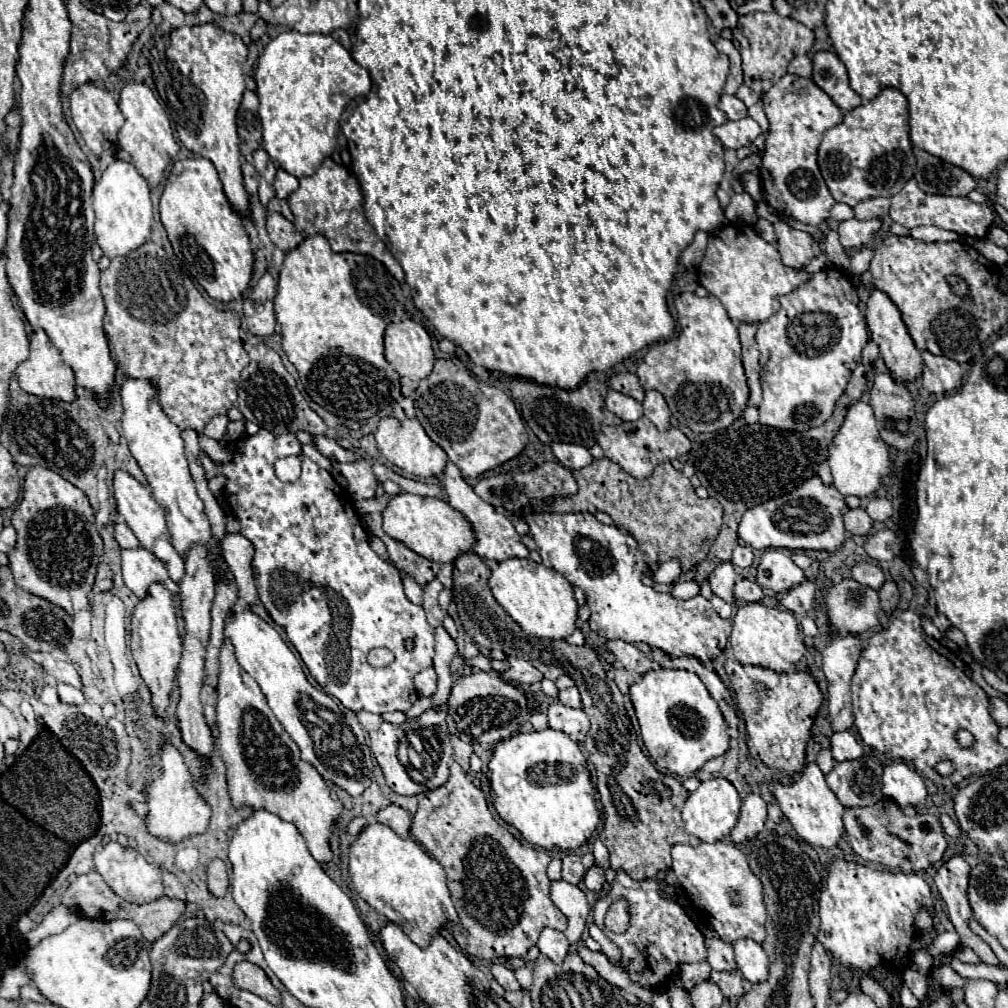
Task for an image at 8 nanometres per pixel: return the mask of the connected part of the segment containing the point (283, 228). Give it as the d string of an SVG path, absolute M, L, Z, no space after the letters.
M281 213L267 215L267 233L269 233L271 241L285 253L295 249L305 239L305 235L301 231L297 231L295 225L291 221L287 221Z

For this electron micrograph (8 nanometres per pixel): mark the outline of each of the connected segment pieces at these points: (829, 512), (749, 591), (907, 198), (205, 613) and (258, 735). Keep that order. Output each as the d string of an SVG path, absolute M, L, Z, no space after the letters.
M819 477L805 481L793 493L765 501L753 509L747 509L737 535L753 549L787 547L787 549L825 549L835 551L845 541L843 513L847 511L845 497L831 485L823 485Z
M741 579L741 581L735 583L733 597L735 597L737 603L757 603L757 601L761 601L765 597L765 593L755 581Z
M915 179L907 181L905 187L891 197L891 211L889 211L891 219L907 229L911 227L917 227L917 225L935 225L935 227L941 227L941 229L947 229L947 231L955 231L959 235L969 235L973 239L981 239L981 237L987 237L989 233L989 227L995 219L993 211L989 209L987 203L973 203L971 199L967 197L945 197L945 195L929 195L929 193L923 193Z
M195 545L189 555L185 557L185 575L179 581L179 595L181 595L181 615L183 615L183 657L179 661L179 703L175 709L177 727L181 731L181 739L187 747L191 747L203 761L213 757L213 737L209 727L203 719L203 703L201 703L201 687L205 679L205 653L209 643L209 629L211 629L211 603L215 597L215 575L213 565L207 555L207 547Z
M227 637L223 639L223 647L219 651L219 665L221 667L219 667L219 685L217 685L217 727L219 727L217 741L219 741L221 759L227 765L227 785L229 785L229 795L231 795L233 805L235 807L249 805L251 809L267 809L279 815L281 819L295 823L299 833L305 837L311 855L319 863L329 861L331 859L331 847L329 847L331 825L341 813L341 803L331 797L329 787L325 785L323 777L315 771L315 767L299 759L297 745L293 743L289 733L281 727L277 717L269 709L265 695L261 693L255 679L237 663L233 645Z

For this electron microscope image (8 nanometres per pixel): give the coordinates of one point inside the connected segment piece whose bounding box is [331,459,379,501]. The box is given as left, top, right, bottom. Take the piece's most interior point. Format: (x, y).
(361, 482)

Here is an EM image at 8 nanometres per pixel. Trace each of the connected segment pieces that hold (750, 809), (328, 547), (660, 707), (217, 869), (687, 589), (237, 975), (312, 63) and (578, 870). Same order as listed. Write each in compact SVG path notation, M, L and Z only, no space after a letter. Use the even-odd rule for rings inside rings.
M751 793L741 805L741 815L733 831L729 833L729 841L735 845L741 845L743 841L749 841L757 837L757 833L765 827L767 821L767 805L761 799L761 795Z
M259 429L255 435L247 435L247 437L241 437L239 441L235 441L235 445L231 445L231 455L233 459L229 463L217 463L213 461L211 457L207 455L199 455L199 463L203 465L205 469L205 477L211 479L211 477L217 477L217 475L223 475L225 477L225 497L227 497L228 504L230 505L233 514L239 523L241 523L241 535L245 535L253 547L255 547L255 555L253 555L253 577L255 577L255 585L257 585L257 591L259 591L259 599L263 601L263 605L267 607L271 619L285 629L287 633L287 639L295 645L295 649L299 651L303 663L307 665L307 669L311 671L311 675L317 679L317 683L333 697L337 697L347 709L351 711L369 711L369 713L389 713L389 711L407 711L415 701L417 701L417 691L415 691L415 685L413 685L413 677L423 671L425 667L431 667L433 663L433 647L435 647L435 639L433 639L433 627L427 623L425 619L425 611L423 607L417 607L413 605L411 601L407 601L405 593L403 593L403 583L401 583L401 575L399 571L389 563L389 561L383 561L371 547L369 547L369 541L367 541L367 533L365 529L361 527L361 521L355 513L355 507L353 507L353 501L351 497L335 483L335 479L325 471L321 469L317 463L313 463L309 457L303 455L303 471L301 471L301 477L299 481L295 483L281 483L277 477L275 477L275 471L273 471L273 465L277 459L281 457L289 457L289 455L301 455L301 443L297 441L297 437L293 433L285 433L285 435L273 435L269 433L267 429ZM407 639L413 639L413 649L405 649L405 641ZM373 647L391 647L393 655L395 655L395 661L387 667L371 667L367 663L367 653L373 649Z
M683 669L649 671L631 685L629 697L651 759L671 775L683 779L691 777L709 759L721 757L729 749L727 723L719 705L695 673Z
M219 859L211 861L209 869L207 869L207 885L209 885L209 891L217 897L223 897L225 891L227 891L227 885L229 885L229 877L227 877L227 865Z
M687 581L687 583L679 583L679 585L675 585L671 591L669 591L669 595L671 597L677 597L677 599L691 599L691 597L695 597L699 593L699 585L697 583L693 583L693 581Z
M237 963L235 965L235 971L233 971L233 981L239 989L245 989L245 991L251 991L263 999L267 999L269 1003L273 1005L281 1005L281 995L277 989L273 989L269 977L265 975L265 971L253 963Z
M285 31L277 35L263 51L255 71L257 95L261 101L259 115L263 125L263 147L279 163L281 169L295 177L313 175L325 157L337 145L339 117L345 111L347 103L355 97L367 95L371 89L369 73L357 65L351 53L341 47L331 35L303 35L299 31Z
M577 853L565 855L563 857L563 879L573 885L579 885L583 875L585 875L585 867L581 865L581 855Z

